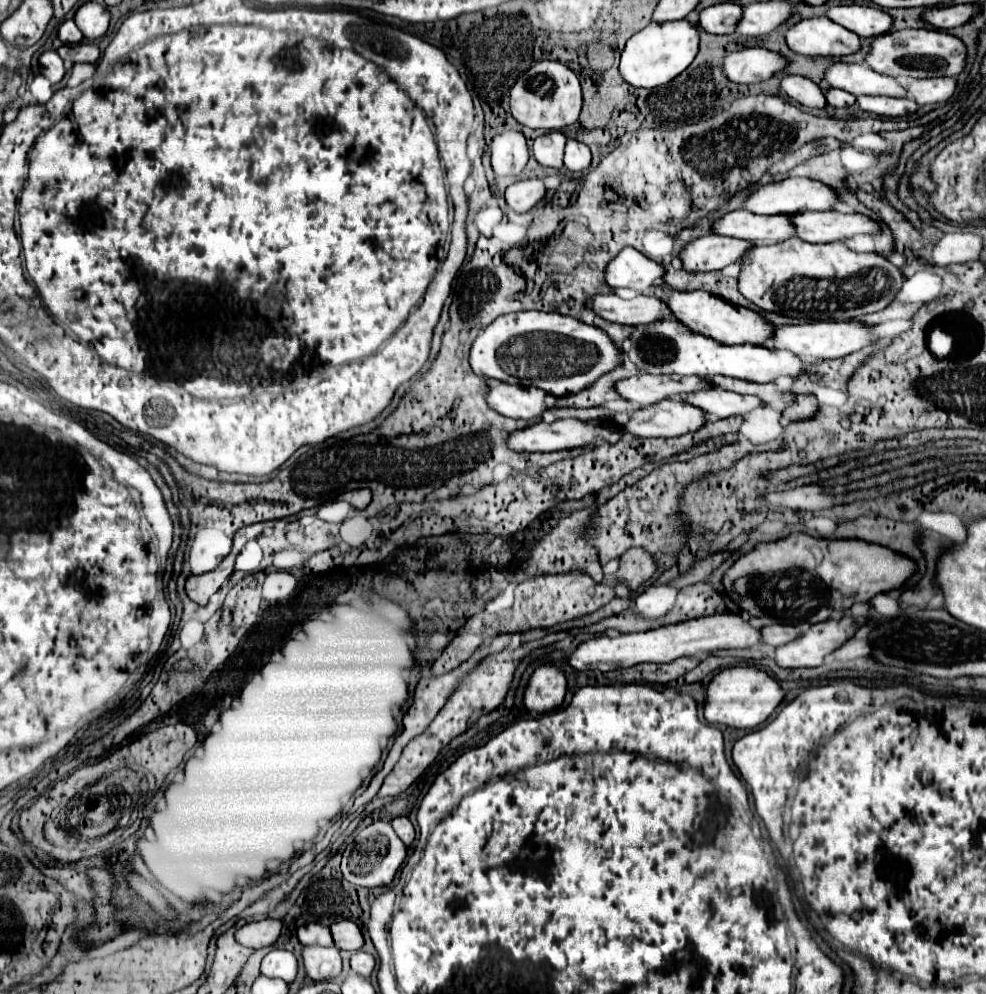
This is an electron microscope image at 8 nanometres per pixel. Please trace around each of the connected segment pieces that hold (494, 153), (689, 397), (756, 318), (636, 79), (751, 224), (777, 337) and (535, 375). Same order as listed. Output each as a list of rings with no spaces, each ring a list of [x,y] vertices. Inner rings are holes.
[[[501,132],[491,140],[491,166],[497,176],[519,174],[529,160],[529,148],[521,132]]]
[[[707,388],[701,392],[689,392],[683,396],[669,396],[669,400],[679,400],[683,404],[693,404],[707,414],[715,414],[719,418],[739,416],[743,412],[755,410],[761,406],[757,396],[741,396],[723,388]]]
[[[655,286],[653,296],[661,298],[679,322],[689,326],[693,332],[701,332],[703,336],[717,340],[719,344],[763,344],[775,328],[773,324],[767,324],[757,312],[743,308],[743,306],[733,306],[733,304],[729,304],[713,294],[707,294],[703,290],[685,292],[685,290]]]
[[[687,20],[655,24],[651,22],[641,32],[633,34],[627,40],[625,50],[621,52],[619,72],[623,80],[635,88],[659,88],[679,76],[695,58],[699,46],[697,26],[691,26]]]
[[[745,210],[727,212],[711,224],[711,234],[749,240],[751,244],[775,244],[793,236],[791,216],[755,216]]]
[[[811,322],[801,326],[777,326],[773,336],[763,344],[773,350],[791,350],[801,360],[829,360],[841,358],[851,352],[861,350],[863,346],[871,344],[873,336],[869,334],[869,326],[859,322]]]
[[[515,312],[503,314],[485,326],[469,350],[469,364],[475,374],[507,384],[535,386],[551,396],[567,396],[587,388],[619,364],[611,338],[577,318],[557,312]]]

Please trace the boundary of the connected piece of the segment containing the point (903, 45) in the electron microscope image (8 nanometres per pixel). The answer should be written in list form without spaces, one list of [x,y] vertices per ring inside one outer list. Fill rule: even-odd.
[[[899,30],[877,36],[871,42],[871,50],[865,56],[865,64],[879,74],[909,76],[909,78],[933,78],[933,76],[957,76],[965,64],[965,46],[959,38],[945,30]]]

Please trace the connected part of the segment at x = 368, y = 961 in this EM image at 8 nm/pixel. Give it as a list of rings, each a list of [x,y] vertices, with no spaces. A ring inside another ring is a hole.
[[[359,950],[359,952],[355,952],[355,954],[351,956],[351,968],[353,968],[357,974],[369,978],[371,972],[373,972],[373,968],[375,968],[375,958],[373,958],[371,954]]]

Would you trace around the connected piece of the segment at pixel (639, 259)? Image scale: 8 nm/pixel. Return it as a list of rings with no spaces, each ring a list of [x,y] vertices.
[[[623,248],[605,268],[605,282],[611,288],[633,288],[641,294],[649,294],[653,284],[665,274],[663,266],[649,260],[635,248]]]

